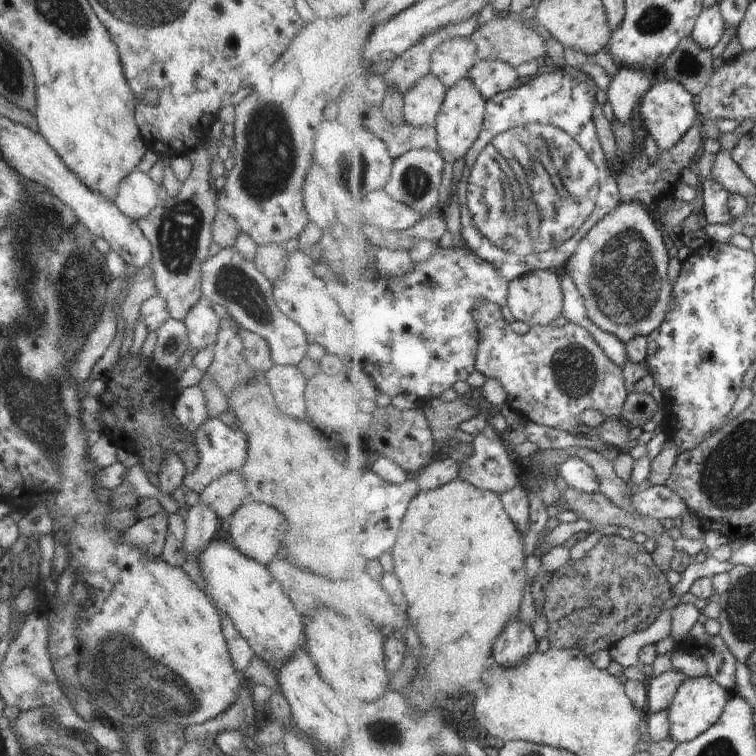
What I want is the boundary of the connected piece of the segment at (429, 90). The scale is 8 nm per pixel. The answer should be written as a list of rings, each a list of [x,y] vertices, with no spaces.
[[[434,73],[422,77],[405,94],[404,114],[406,122],[417,127],[437,126],[449,88]]]

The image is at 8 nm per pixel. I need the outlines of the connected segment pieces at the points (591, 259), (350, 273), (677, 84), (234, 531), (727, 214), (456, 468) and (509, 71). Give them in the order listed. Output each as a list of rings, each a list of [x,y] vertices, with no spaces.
[[[624,201],[618,208],[615,208],[612,214],[607,218],[601,220],[598,226],[594,227],[581,241],[575,255],[568,261],[565,270],[574,277],[575,283],[579,286],[579,289],[583,292],[584,298],[587,300],[588,312],[590,318],[606,332],[615,334],[622,340],[622,342],[630,342],[639,336],[647,336],[650,338],[651,334],[660,328],[661,324],[667,319],[670,314],[670,304],[672,304],[672,294],[674,294],[674,281],[670,280],[670,274],[668,274],[668,268],[670,268],[670,252],[668,252],[668,244],[658,222],[652,218],[654,213],[650,212],[644,204],[640,201]]]
[[[455,242],[453,244],[453,247],[450,249],[443,248],[442,246],[439,246],[439,244],[435,244],[435,253],[432,255],[432,258],[429,258],[428,260],[422,261],[422,262],[413,262],[413,270],[409,273],[406,273],[401,278],[398,278],[396,276],[388,276],[382,273],[379,270],[378,261],[380,260],[379,255],[373,254],[370,258],[368,258],[363,263],[353,263],[353,264],[346,264],[345,268],[340,271],[333,271],[329,264],[326,261],[314,261],[310,254],[305,253],[301,249],[296,249],[290,253],[287,254],[287,265],[286,268],[283,270],[283,275],[277,280],[273,282],[273,297],[276,301],[276,304],[278,305],[278,308],[288,317],[291,318],[296,324],[300,325],[300,328],[304,331],[305,337],[307,338],[307,341],[309,344],[320,344],[322,348],[325,348],[325,352],[328,355],[329,362],[339,367],[343,362],[346,362],[346,370],[348,369],[348,362],[354,362],[354,366],[362,366],[360,373],[352,373],[352,374],[360,374],[362,377],[366,378],[366,380],[369,383],[369,387],[371,389],[371,392],[373,394],[382,394],[386,395],[389,398],[396,398],[396,388],[404,388],[406,390],[406,393],[408,394],[416,394],[418,398],[434,398],[434,399],[440,399],[440,396],[446,392],[446,390],[450,390],[450,388],[454,388],[454,384],[458,382],[458,380],[462,380],[462,378],[466,378],[466,376],[470,376],[474,370],[477,369],[477,359],[479,356],[479,348],[482,344],[482,340],[479,335],[479,320],[478,317],[475,316],[475,312],[477,311],[477,308],[479,307],[480,303],[483,303],[484,301],[487,301],[488,299],[492,299],[493,301],[497,302],[497,305],[501,306],[501,309],[503,310],[503,313],[506,315],[506,318],[510,318],[509,321],[512,321],[514,312],[510,308],[509,305],[509,290],[511,287],[511,282],[507,281],[501,272],[500,269],[498,269],[495,265],[490,264],[487,260],[484,260],[482,257],[478,256],[476,253],[472,252],[468,246],[464,246],[464,244]]]
[[[665,76],[659,78],[659,83],[643,98],[640,114],[646,130],[652,134],[660,150],[666,152],[682,142],[683,138],[696,126],[701,119],[698,98],[680,81]]]
[[[248,500],[238,507],[223,524],[230,532],[231,543],[244,556],[258,561],[265,567],[276,557],[276,552],[278,552],[289,527],[289,522],[284,518],[284,515],[280,514],[274,507],[254,500]]]
[[[708,176],[703,179],[702,185],[704,190],[704,212],[705,218],[708,220],[708,224],[717,225],[720,223],[736,227],[736,225],[732,225],[732,222],[738,218],[735,216],[735,213],[732,212],[730,204],[732,193],[713,176]]]
[[[448,456],[440,457],[425,466],[417,475],[420,492],[431,491],[460,478],[463,464]]]
[[[502,59],[479,60],[471,70],[470,77],[488,101],[523,81],[521,74],[518,74],[518,67]]]

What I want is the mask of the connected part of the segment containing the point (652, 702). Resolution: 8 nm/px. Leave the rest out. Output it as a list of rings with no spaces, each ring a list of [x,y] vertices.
[[[674,669],[648,681],[648,702],[646,710],[649,714],[670,709],[680,687],[689,679],[684,672]]]

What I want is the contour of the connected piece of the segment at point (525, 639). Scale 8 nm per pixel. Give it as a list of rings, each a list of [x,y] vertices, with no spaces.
[[[518,618],[504,629],[493,649],[496,664],[505,669],[517,669],[538,650],[538,638],[532,627]]]

